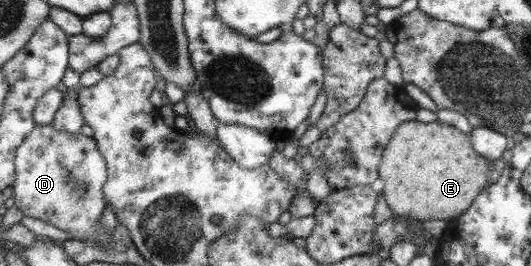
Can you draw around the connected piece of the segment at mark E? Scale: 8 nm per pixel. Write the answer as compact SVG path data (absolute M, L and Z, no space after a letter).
M416 120L401 123L394 131L385 151L382 152L381 165L377 169L377 175L384 182L381 190L383 198L392 213L420 222L425 220L449 222L454 216L460 216L472 204L476 194L484 190L484 186L487 185L486 172L488 172L488 162L474 152L470 136L437 120L429 123Z

